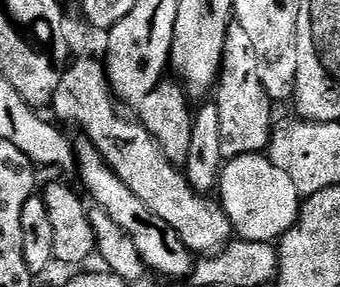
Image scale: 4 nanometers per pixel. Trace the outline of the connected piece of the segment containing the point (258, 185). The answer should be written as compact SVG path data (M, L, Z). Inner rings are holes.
M262 153L229 158L222 166L216 193L231 230L243 241L277 242L298 222L300 194L296 183Z

